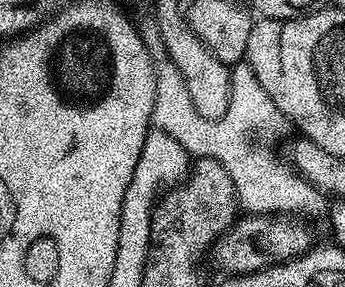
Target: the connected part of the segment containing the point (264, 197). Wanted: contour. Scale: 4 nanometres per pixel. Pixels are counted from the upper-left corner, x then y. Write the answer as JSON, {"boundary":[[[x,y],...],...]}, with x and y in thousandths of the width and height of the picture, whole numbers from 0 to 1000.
{"boundary":[[[455,178],[441,199],[441,226],[452,247],[452,324],[438,443],[504,481],[559,547],[594,544],[620,551],[620,564],[643,564],[655,606],[678,620],[684,690],[710,742],[745,753],[878,746],[893,756],[942,721],[945,697],[930,666],[800,547],[788,498],[812,460],[817,408],[783,328],[759,314],[725,226],[699,216],[670,240],[664,380],[641,418],[586,411],[574,397],[542,324],[539,286],[496,213],[493,188]]]}

